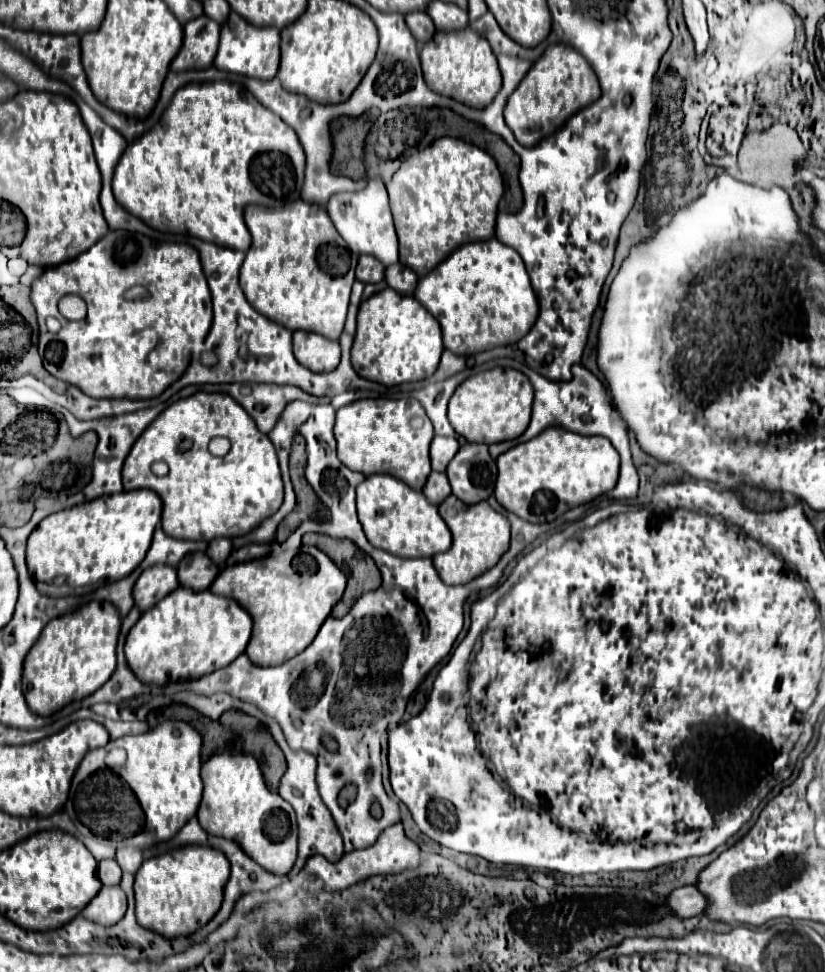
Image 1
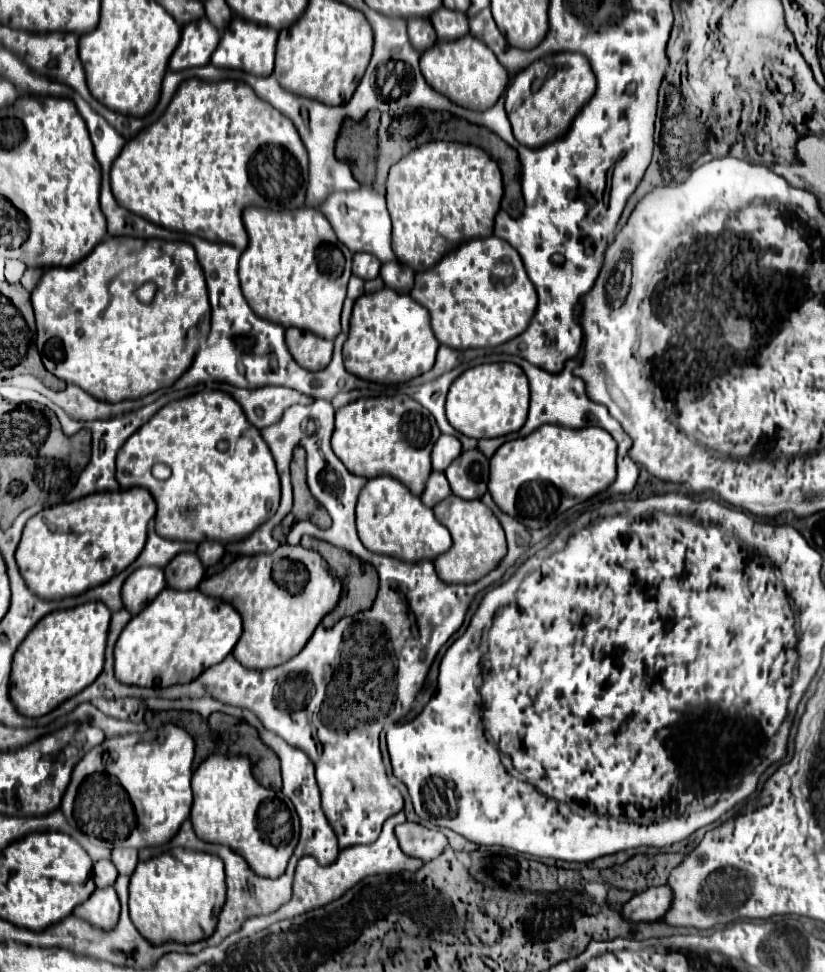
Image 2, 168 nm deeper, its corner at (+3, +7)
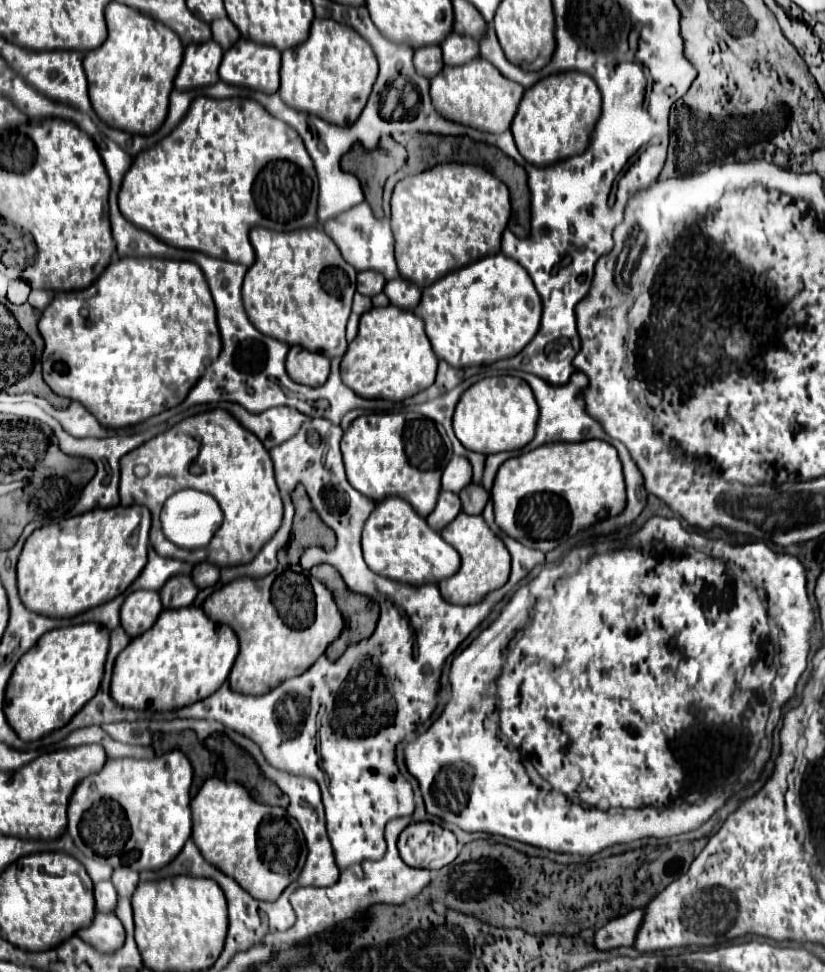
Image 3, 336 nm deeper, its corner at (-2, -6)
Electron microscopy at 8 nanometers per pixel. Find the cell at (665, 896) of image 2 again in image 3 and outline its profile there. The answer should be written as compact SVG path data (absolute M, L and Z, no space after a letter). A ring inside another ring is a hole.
M635 909L627 915L621 915L617 919L611 919L605 927L597 929L593 935L593 945L599 951L609 951L617 947L631 947L641 923L643 911Z

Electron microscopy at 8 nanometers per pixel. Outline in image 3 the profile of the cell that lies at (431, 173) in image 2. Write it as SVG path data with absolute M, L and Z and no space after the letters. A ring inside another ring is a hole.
M441 163L433 169L399 181L391 197L391 229L395 237L395 259L401 277L411 279L411 283L425 289L449 271L475 263L485 255L499 253L501 233L507 227L509 215L511 205L507 185L477 165Z

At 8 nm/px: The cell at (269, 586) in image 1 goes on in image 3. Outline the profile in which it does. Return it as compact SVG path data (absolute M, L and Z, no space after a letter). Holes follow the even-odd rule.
M275 575L261 579L243 577L227 583L211 597L205 599L203 611L209 619L229 625L239 639L239 655L229 673L229 687L235 693L243 695L263 695L275 689L283 679L305 673L325 649L339 637L343 629L343 617L333 601L333 595L327 593L327 587L313 577L313 595L315 595L315 621L303 631L289 629L271 603L271 583Z

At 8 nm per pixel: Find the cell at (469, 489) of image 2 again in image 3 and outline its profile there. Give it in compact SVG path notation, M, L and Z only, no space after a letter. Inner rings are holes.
M475 483L467 485L459 493L459 497L461 497L461 503L463 503L463 511L467 515L481 515L485 503L489 501L489 493L481 485L475 485Z

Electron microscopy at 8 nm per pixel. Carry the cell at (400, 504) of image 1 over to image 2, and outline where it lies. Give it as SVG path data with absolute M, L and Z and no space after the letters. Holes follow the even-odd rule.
M376 476L366 482L366 486L360 492L358 504L356 504L356 528L362 538L362 544L378 554L402 558L406 562L420 562L420 560L434 560L438 554L446 552L450 548L450 532L436 520L432 508L424 506L418 496L414 496L400 480L392 476Z

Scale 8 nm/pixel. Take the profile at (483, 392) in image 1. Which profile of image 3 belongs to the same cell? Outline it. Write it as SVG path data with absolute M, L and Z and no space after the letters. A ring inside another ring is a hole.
M487 377L471 385L459 399L453 415L453 429L461 445L469 451L493 455L501 451L523 449L537 427L539 407L531 387L519 377Z

